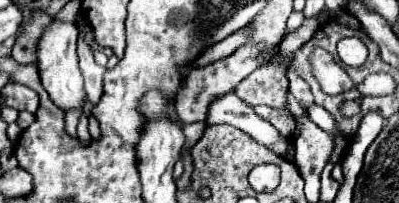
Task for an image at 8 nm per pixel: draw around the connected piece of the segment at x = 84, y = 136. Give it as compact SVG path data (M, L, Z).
M82 114L79 118L77 136L83 145L88 144L91 139L91 135L88 130L88 116L86 114Z

